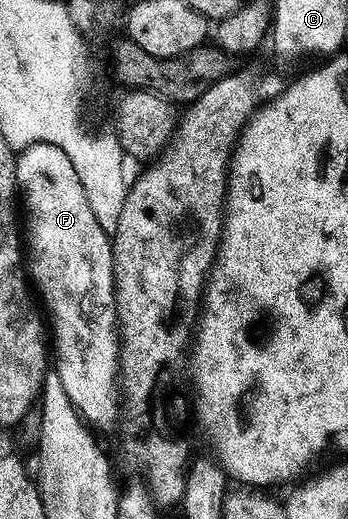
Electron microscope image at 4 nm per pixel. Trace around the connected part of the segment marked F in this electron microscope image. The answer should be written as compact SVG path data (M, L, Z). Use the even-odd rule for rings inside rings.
M33 143L17 156L16 181L27 213L25 230L25 269L32 281L55 343L55 372L85 423L94 430L109 429L121 419L120 326L117 323L117 297L114 291L113 246L110 236L99 225L91 203L83 191L82 180L70 157L57 144Z

